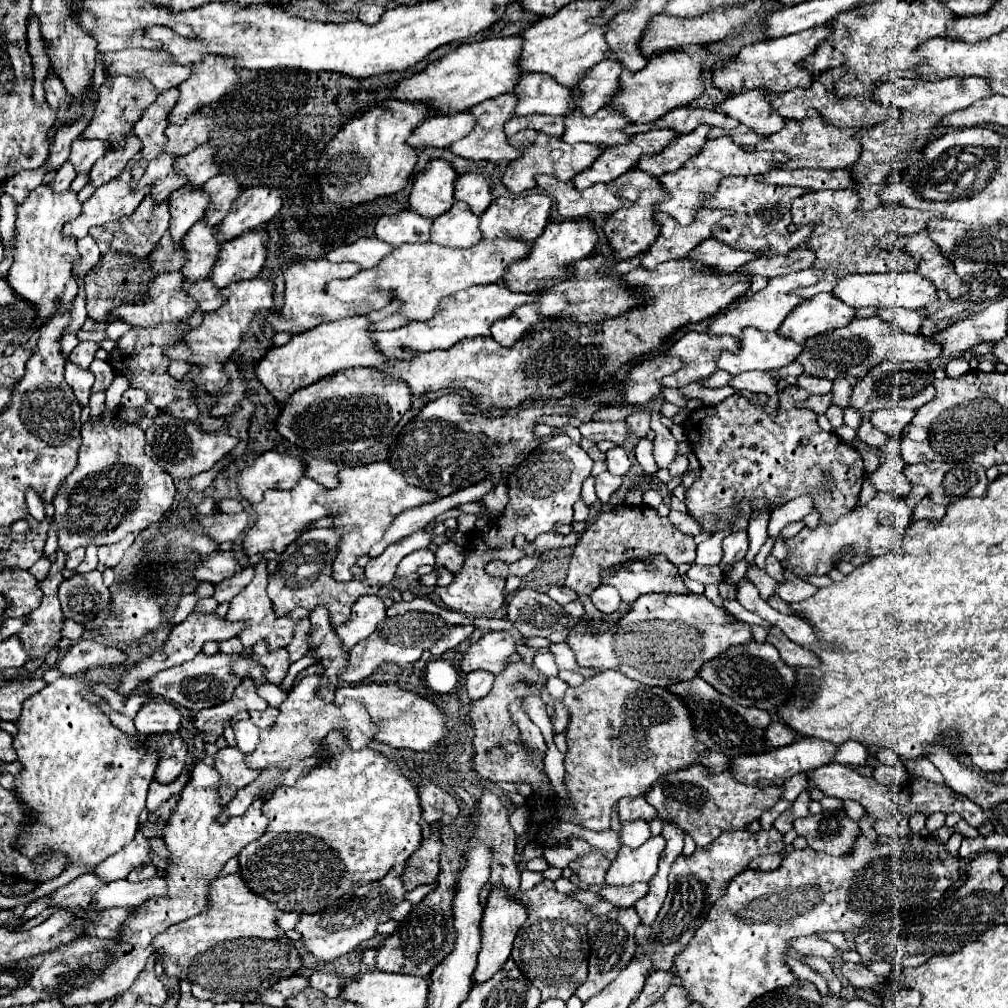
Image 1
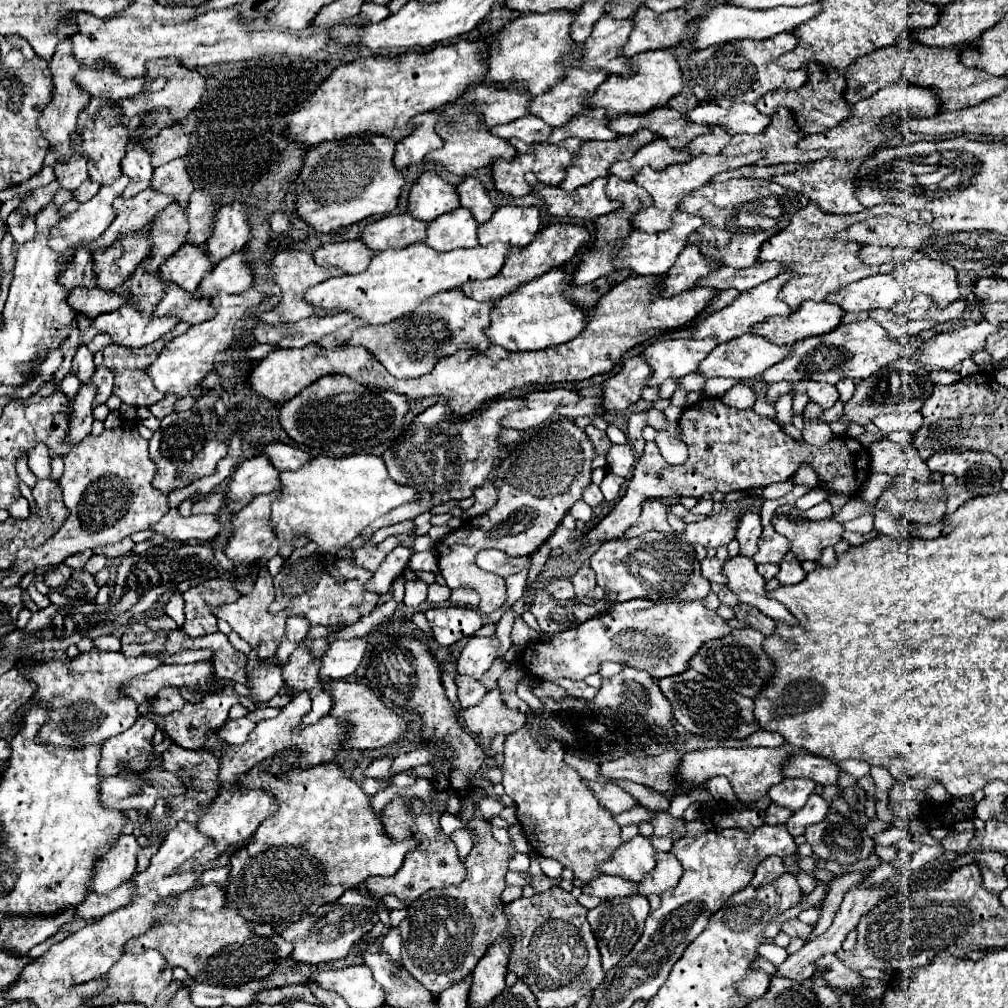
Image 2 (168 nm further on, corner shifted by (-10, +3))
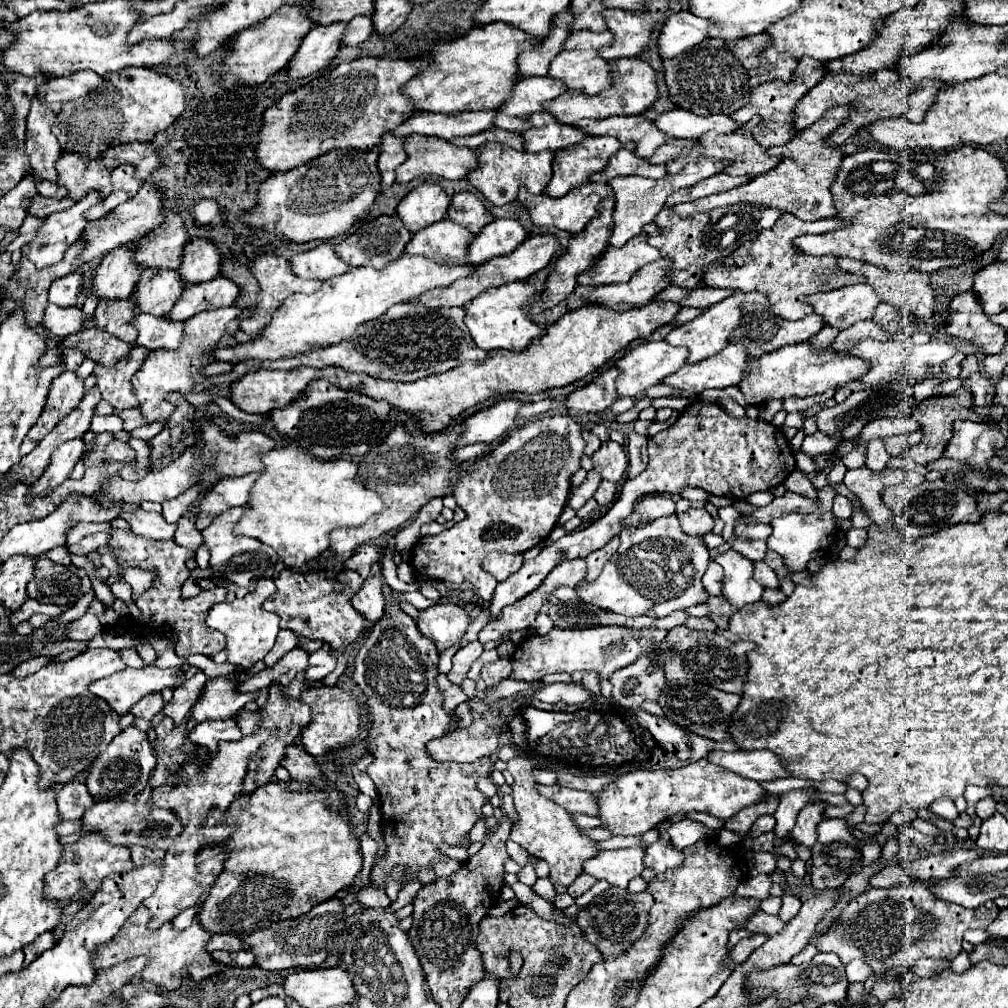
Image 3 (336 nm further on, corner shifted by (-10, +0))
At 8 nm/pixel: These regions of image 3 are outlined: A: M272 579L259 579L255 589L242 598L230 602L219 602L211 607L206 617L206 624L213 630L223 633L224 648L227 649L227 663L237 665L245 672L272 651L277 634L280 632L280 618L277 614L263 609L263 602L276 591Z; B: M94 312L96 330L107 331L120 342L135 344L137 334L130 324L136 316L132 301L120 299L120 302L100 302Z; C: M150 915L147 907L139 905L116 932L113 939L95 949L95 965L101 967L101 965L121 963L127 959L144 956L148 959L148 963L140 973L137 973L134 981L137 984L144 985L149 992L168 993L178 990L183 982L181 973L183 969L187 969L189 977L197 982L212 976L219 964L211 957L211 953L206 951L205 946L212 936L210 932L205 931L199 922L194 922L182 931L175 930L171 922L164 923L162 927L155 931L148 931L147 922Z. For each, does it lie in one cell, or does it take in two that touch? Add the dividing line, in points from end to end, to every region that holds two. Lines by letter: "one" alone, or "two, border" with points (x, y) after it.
A: one
B: one
C: one

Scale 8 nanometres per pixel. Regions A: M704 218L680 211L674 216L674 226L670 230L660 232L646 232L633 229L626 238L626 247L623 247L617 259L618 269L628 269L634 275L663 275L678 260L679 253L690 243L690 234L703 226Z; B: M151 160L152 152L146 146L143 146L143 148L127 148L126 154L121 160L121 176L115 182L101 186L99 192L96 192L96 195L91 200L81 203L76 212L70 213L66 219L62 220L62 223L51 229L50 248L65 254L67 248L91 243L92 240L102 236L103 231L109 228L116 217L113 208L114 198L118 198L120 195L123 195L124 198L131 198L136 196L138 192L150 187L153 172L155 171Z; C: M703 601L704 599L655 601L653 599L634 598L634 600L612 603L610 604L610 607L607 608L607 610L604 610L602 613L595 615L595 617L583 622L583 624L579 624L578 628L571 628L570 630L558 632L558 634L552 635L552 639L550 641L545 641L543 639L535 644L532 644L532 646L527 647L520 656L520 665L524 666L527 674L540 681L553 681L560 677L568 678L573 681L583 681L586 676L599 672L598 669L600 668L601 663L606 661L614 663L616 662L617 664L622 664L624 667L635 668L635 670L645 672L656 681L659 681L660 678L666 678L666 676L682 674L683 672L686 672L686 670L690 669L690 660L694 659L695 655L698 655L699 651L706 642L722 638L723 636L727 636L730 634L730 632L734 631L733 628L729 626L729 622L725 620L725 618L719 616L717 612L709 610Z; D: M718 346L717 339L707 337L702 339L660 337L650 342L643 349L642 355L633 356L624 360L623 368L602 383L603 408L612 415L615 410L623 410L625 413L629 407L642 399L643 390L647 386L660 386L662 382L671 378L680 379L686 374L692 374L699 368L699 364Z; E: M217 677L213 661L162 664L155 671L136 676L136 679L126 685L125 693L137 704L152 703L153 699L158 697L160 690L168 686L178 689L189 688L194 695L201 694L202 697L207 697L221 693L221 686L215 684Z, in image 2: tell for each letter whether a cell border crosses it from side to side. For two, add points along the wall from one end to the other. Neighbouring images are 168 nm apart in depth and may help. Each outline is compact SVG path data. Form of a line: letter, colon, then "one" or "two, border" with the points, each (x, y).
A: one
B: two, border (122, 173), (130, 179), (121, 192), (122, 194)
C: one
D: two, border (642, 354), (652, 369), (652, 374), (646, 382), (647, 385)
E: one

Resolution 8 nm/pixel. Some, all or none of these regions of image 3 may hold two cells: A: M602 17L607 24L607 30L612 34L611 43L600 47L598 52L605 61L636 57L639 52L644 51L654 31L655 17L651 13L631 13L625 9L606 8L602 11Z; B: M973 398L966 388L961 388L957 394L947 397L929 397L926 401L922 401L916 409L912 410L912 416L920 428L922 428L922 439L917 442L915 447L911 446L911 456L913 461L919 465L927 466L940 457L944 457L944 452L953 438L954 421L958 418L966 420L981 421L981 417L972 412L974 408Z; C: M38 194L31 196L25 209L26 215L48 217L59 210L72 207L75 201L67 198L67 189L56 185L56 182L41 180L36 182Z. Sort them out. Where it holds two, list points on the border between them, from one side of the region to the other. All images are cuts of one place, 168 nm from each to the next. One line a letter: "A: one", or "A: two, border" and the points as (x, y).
A: one
B: one
C: two, border (37, 194), (56, 199), (66, 196)

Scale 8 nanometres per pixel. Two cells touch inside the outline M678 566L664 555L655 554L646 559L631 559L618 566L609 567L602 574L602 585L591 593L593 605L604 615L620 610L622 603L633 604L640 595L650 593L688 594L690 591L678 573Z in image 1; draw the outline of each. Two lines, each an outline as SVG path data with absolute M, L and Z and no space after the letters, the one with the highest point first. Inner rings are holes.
M655 554L646 559L631 559L618 566L609 567L602 574L602 585L613 587L618 591L622 602L633 604L640 595L650 593L688 594L690 591L678 573L678 566L670 563L664 555Z
M607 585L597 587L590 596L593 605L604 615L615 613L622 607L622 599L617 590Z

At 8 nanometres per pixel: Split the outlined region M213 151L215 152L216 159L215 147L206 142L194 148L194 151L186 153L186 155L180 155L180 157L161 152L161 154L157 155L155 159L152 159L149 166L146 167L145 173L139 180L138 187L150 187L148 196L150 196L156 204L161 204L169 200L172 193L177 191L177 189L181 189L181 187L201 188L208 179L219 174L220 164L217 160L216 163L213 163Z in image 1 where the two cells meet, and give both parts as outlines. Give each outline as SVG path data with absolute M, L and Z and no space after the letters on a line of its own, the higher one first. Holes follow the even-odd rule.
M206 142L194 148L194 151L176 157L175 170L188 179L186 186L201 188L208 179L219 174L220 164L217 160L213 163L213 151L216 159L215 147Z
M161 152L160 155L151 160L139 180L138 187L150 187L148 196L156 204L169 200L172 193L188 183L187 178L176 172L175 162L176 156Z

